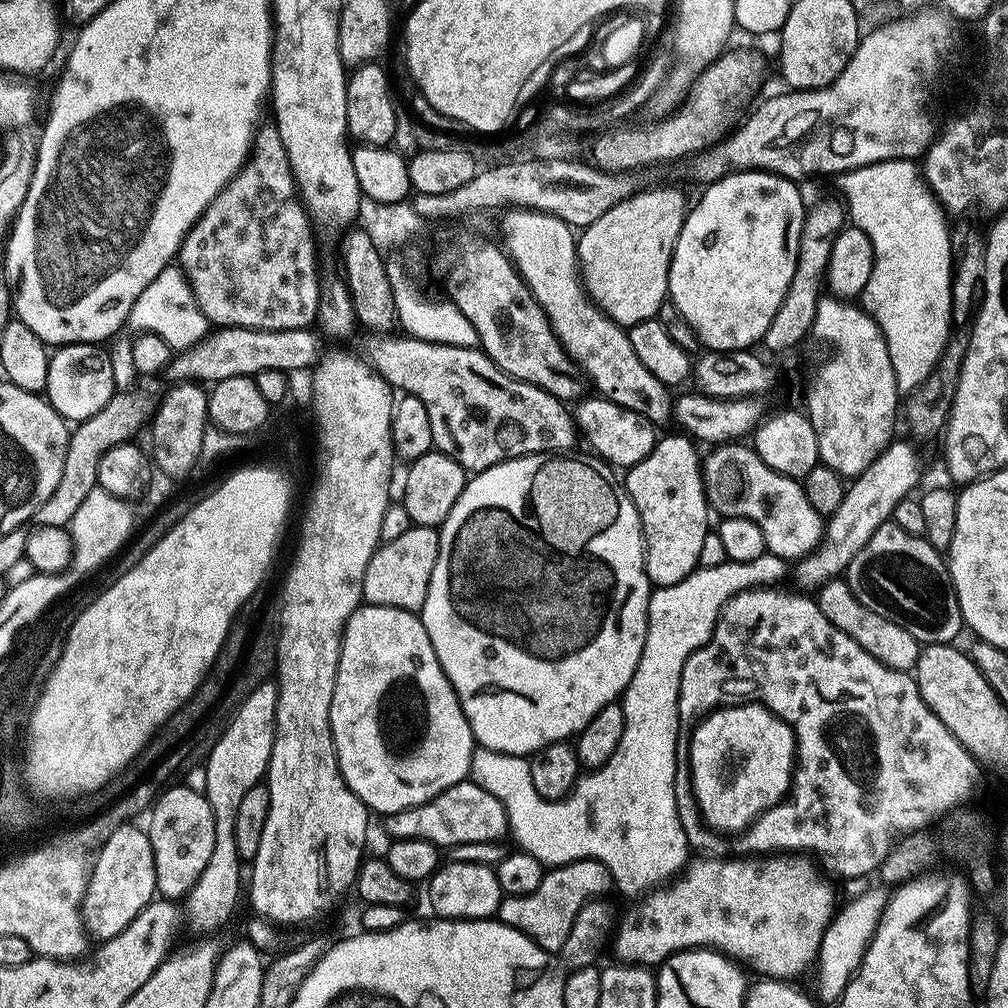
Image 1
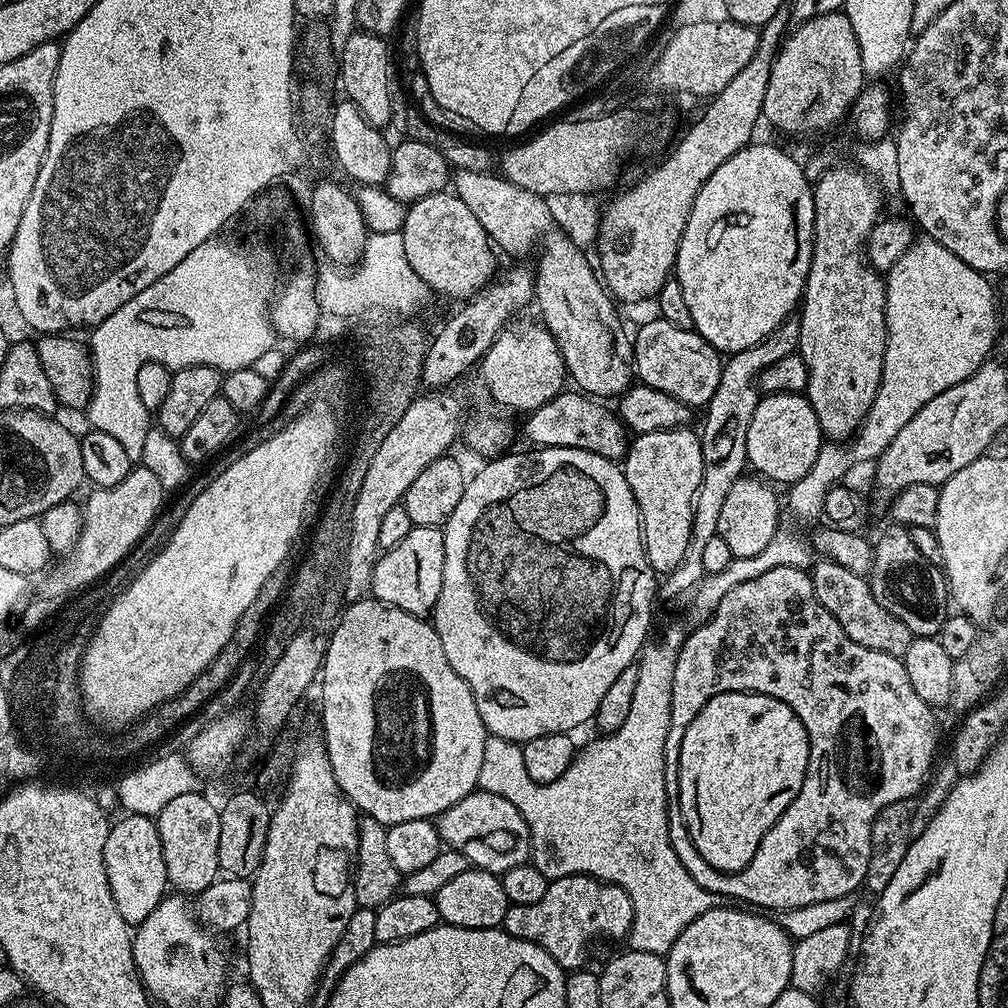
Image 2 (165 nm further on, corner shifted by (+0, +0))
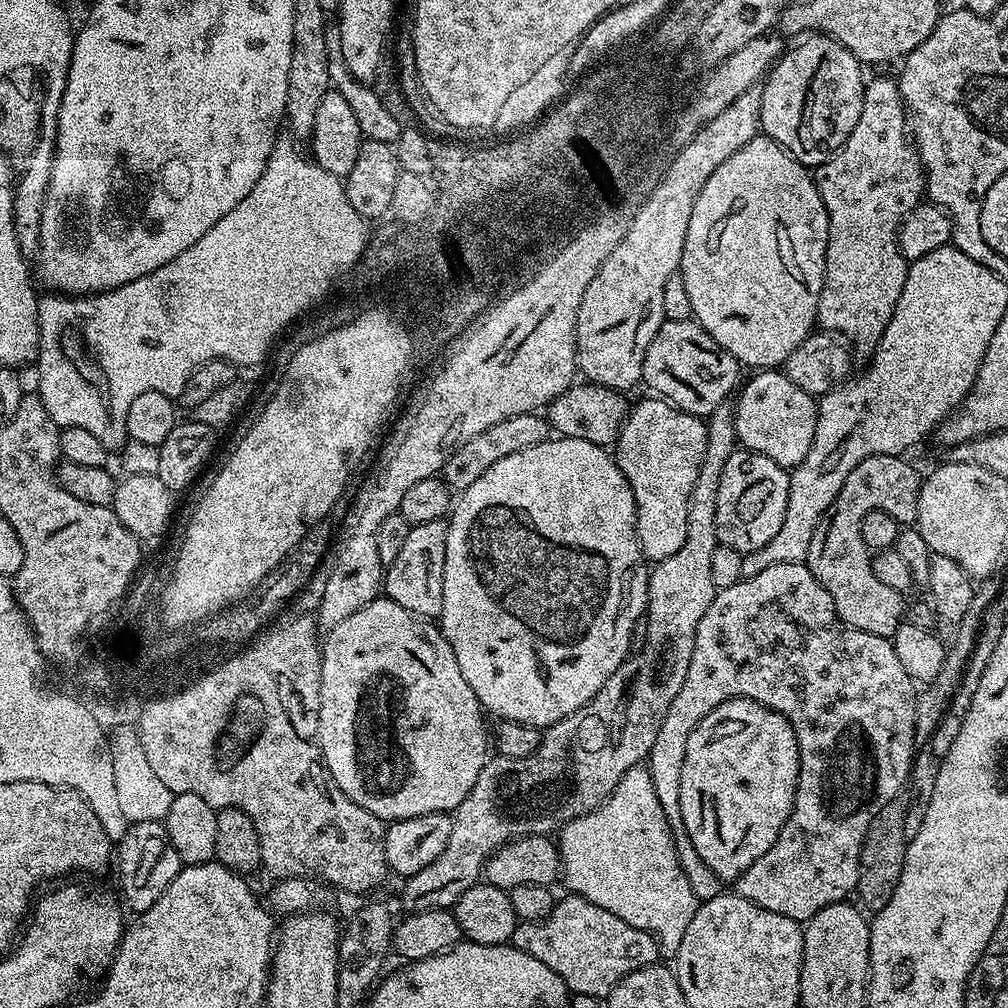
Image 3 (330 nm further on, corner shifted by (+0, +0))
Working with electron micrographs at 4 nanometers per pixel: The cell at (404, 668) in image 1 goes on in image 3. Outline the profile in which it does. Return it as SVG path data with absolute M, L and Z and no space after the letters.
M377 598L366 602L362 610L354 610L350 618L338 622L338 626L327 629L322 640L320 654L320 709L318 710L318 738L320 749L324 755L324 765L334 778L334 782L358 806L370 810L379 820L391 822L418 818L422 814L435 812L451 813L470 794L470 786L478 782L478 774L482 774L485 764L490 759L490 732L484 729L485 713L480 707L474 690L470 690L470 682L462 678L462 670L458 670L458 658L454 658L454 650L450 650L450 642L446 642L443 632L435 623L414 616L406 611L398 602L387 598Z

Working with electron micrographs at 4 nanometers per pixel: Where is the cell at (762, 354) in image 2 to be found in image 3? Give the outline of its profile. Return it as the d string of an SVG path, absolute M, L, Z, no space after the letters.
M728 406L716 408L706 417L706 454L702 458L698 482L694 482L694 490L690 490L690 502L686 506L686 542L682 542L678 554L670 554L670 558L655 561L648 574L646 615L649 630L646 646L640 653L620 663L618 670L606 678L602 690L598 690L591 702L558 723L551 724L541 735L540 745L534 754L526 758L497 755L489 759L482 774L478 774L478 782L470 786L470 794L466 794L466 798L462 798L462 802L451 813L452 825L446 850L442 850L442 854L434 858L430 866L422 866L422 870L403 881L400 904L405 913L435 908L455 909L458 898L462 898L462 894L466 894L472 884L481 883L485 864L499 848L511 840L519 840L521 836L548 836L574 818L590 814L599 804L604 803L614 786L618 786L626 770L647 761L654 746L654 738L658 738L658 730L662 727L662 718L666 718L670 702L674 702L678 690L682 690L682 682L686 682L686 670L690 670L690 654L694 654L694 634L698 634L698 622L702 622L706 606L710 606L718 591L710 579L710 561L718 543L718 482L726 466L726 458L730 458L730 454L738 448L735 417L735 411Z

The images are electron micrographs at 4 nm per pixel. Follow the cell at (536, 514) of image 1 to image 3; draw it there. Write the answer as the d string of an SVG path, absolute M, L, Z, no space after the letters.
M549 438L543 440L538 446L530 446L530 450L518 450L514 454L510 454L510 458L501 458L500 461L494 462L494 466L490 466L490 470L486 470L486 474L482 474L482 478L478 478L478 482L474 482L469 488L463 489L459 493L450 513L448 537L446 538L446 574L442 582L442 610L438 617L438 627L443 632L446 642L450 642L450 650L454 650L454 658L458 658L458 670L462 670L462 678L466 678L466 682L470 682L470 690L474 690L481 709L488 714L493 712L496 718L500 720L513 720L531 728L547 730L551 724L558 723L562 718L574 714L579 708L591 702L598 694L598 690L602 690L606 678L610 678L610 674L614 674L614 670L618 670L618 666L623 660L629 659L631 630L634 627L634 622L640 616L645 615L648 607L648 574L650 568L642 554L638 534L636 533L634 494L615 459L609 453L607 456L604 452L607 451L601 445L579 440L578 438Z

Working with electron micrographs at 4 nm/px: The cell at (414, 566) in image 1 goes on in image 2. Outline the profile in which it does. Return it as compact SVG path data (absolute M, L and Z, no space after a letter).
M422 526L413 527L398 546L381 551L376 557L374 574L372 575L371 595L384 604L394 606L398 610L406 610L406 614L414 614L421 618L428 618L436 611L438 594L442 590L442 570L446 566L446 542L443 528Z

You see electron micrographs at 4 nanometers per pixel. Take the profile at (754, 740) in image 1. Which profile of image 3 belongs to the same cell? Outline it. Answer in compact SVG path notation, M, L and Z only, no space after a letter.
M741 698L722 702L717 708L710 710L710 714L706 714L706 718L702 718L702 722L698 722L698 726L692 731L690 738L686 738L686 758L682 758L680 820L684 824L690 842L694 842L694 850L698 850L698 858L702 858L705 869L711 875L713 872L720 880L735 882L743 872L750 870L750 866L754 866L754 862L758 862L758 858L762 858L762 854L766 854L766 850L770 850L770 846L774 846L786 818L790 818L792 813L799 777L800 747L798 746L798 738L794 734L794 726L790 726L790 722L782 714L778 714L753 700Z

